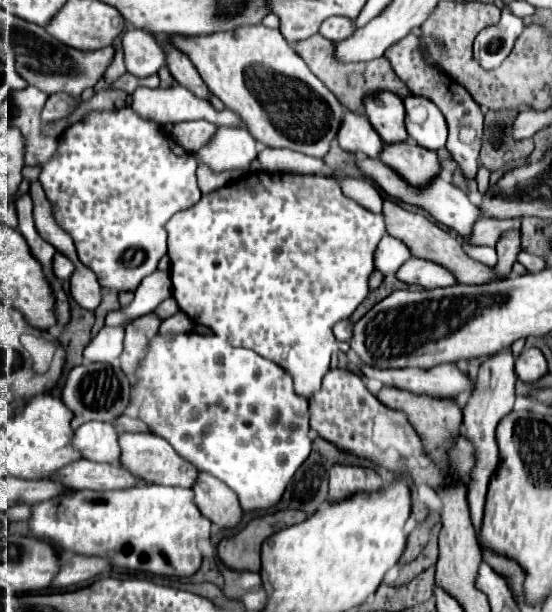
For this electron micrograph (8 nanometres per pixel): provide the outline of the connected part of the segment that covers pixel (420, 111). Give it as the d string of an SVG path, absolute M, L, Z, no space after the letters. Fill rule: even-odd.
M410 94L404 98L406 106L406 132L416 144L428 150L440 150L446 144L448 128L442 112L434 102L424 96Z

